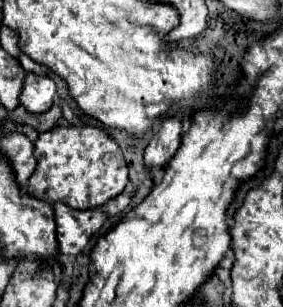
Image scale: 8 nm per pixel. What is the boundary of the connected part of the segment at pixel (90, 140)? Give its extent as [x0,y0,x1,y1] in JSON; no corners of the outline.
[27,126,129,210]

